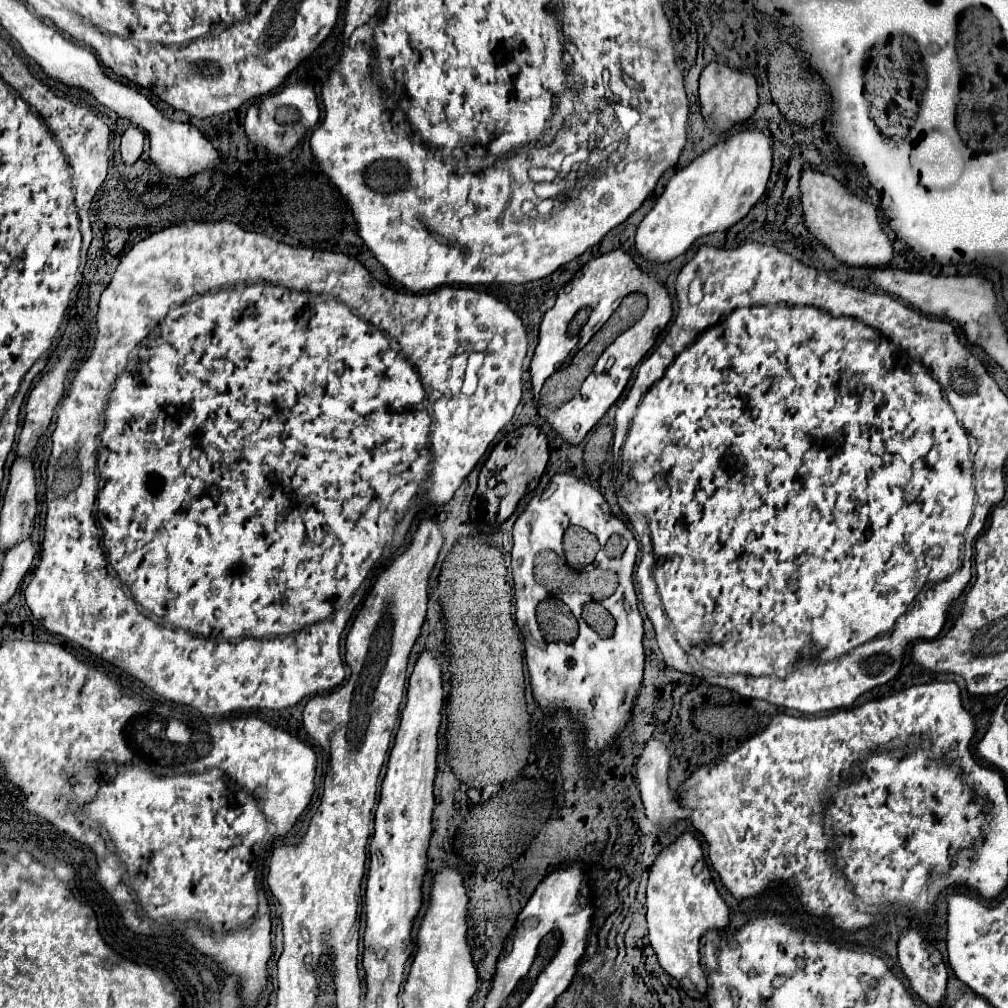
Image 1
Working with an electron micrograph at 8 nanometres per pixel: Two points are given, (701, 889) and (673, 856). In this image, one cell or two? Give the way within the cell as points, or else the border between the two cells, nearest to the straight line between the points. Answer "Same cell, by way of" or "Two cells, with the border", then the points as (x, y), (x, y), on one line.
Same cell, by way of (677, 875)

